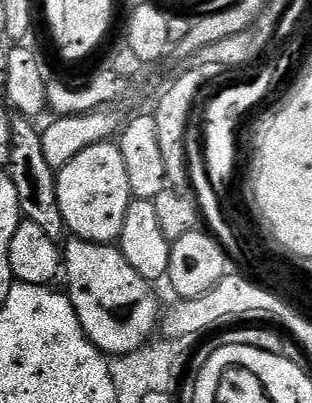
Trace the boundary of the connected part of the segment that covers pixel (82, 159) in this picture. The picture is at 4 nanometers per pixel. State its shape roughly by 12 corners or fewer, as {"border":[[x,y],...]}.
{"border":[[116,143],[56,173],[76,239],[120,241],[134,195]]}

